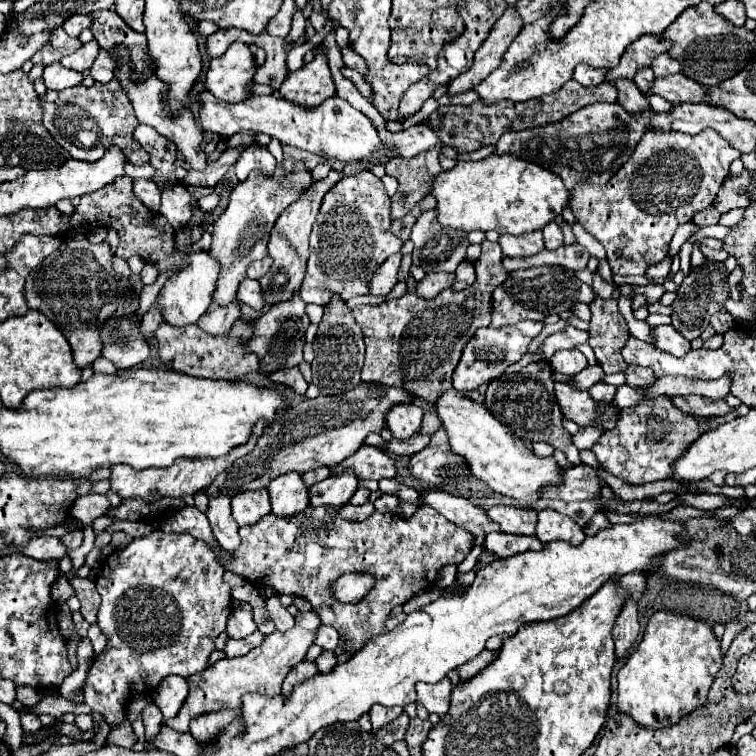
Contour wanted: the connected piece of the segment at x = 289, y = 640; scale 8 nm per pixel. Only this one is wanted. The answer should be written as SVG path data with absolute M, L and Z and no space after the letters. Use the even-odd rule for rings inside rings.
M310 609L306 613L296 613L294 617L294 627L286 633L270 633L264 637L262 645L258 645L254 651L250 651L244 657L236 659L222 659L216 665L208 667L206 671L200 671L198 675L192 675L188 679L188 697L178 711L174 719L168 719L166 725L186 733L188 725L194 717L210 713L210 711L220 711L220 709L240 709L240 697L244 693L264 693L264 695L280 695L282 681L288 675L288 671L300 663L306 657L306 651L310 645L314 645L316 631L322 625L318 611Z

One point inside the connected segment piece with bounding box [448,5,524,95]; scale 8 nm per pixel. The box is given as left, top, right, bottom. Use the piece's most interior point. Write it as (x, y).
(488, 57)

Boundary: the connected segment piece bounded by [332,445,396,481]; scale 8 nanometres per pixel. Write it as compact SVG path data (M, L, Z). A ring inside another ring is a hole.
M362 445L354 455L346 457L338 467L332 469L332 473L352 469L360 479L376 479L380 481L382 477L394 479L396 477L396 461L384 453L378 447L368 447Z

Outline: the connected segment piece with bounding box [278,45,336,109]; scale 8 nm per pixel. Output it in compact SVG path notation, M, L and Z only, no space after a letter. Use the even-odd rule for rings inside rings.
M322 45L320 53L314 57L312 63L306 63L302 69L288 73L278 93L286 101L306 109L318 107L322 101L326 101L336 93L336 85L332 81L326 51L322 49Z

